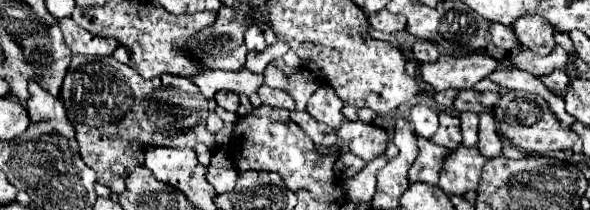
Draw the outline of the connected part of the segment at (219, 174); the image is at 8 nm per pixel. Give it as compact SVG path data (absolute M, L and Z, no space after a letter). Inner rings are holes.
M214 166L206 168L206 180L214 186L216 194L234 190L236 178L238 178L236 170L224 170L224 168L214 168Z

